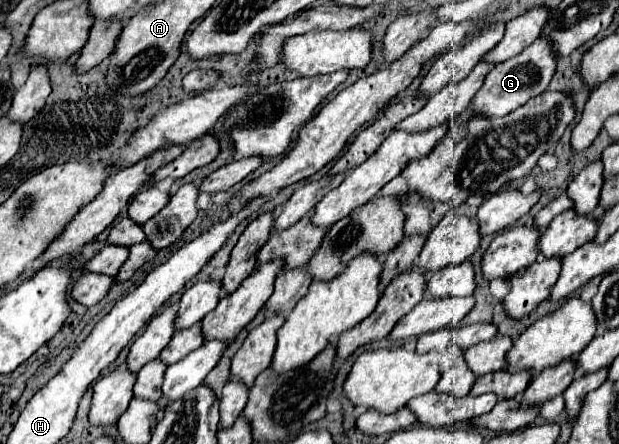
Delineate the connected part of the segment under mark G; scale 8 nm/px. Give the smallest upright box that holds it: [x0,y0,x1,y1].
[470,37,556,117]

